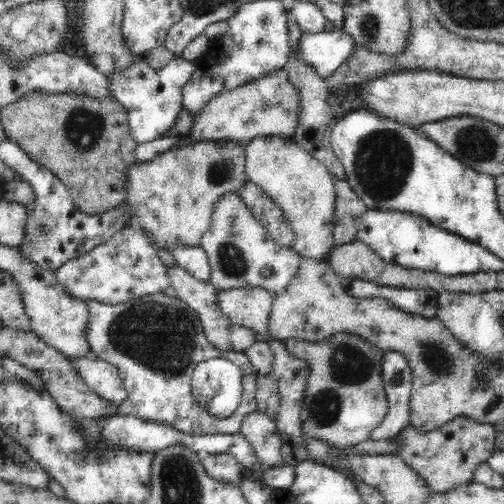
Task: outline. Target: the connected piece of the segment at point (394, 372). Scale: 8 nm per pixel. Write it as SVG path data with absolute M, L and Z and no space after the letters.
M384 351L382 356L382 380L388 403L384 420L370 434L370 439L392 439L402 429L410 426L410 396L413 376L408 359L400 352Z

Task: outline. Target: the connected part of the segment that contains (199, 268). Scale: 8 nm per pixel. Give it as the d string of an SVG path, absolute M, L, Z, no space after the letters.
M176 244L169 250L174 257L176 265L186 270L193 278L200 282L211 281L211 269L206 257L206 251L198 246L185 246Z

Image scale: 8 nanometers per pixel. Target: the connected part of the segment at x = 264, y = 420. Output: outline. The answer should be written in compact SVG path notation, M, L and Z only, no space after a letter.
M252 411L241 422L240 431L252 445L257 460L269 467L281 464L281 438L275 420L260 411Z

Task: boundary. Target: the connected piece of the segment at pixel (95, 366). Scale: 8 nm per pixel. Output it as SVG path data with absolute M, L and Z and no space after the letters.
M80 357L70 359L72 368L88 385L89 390L98 393L100 397L120 405L127 398L122 379L114 365L98 357Z

